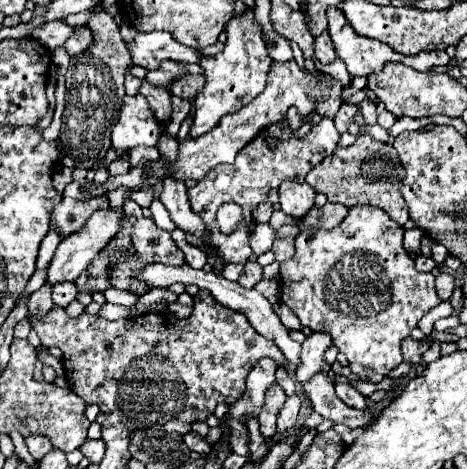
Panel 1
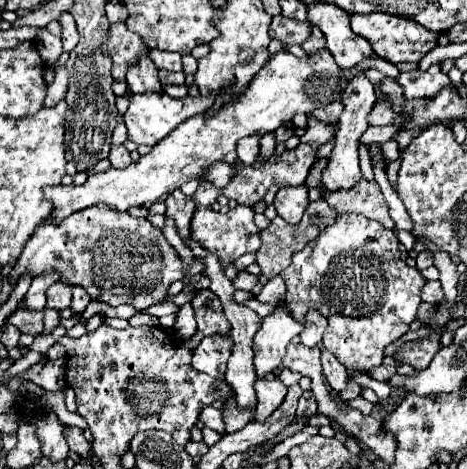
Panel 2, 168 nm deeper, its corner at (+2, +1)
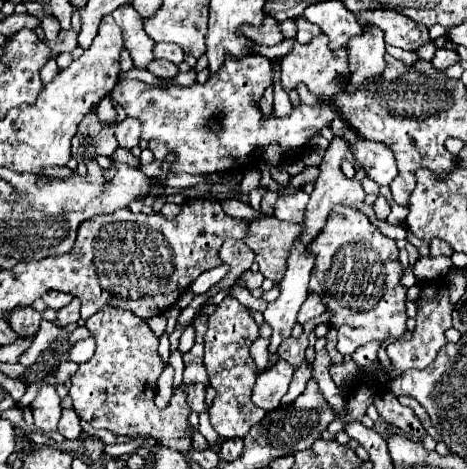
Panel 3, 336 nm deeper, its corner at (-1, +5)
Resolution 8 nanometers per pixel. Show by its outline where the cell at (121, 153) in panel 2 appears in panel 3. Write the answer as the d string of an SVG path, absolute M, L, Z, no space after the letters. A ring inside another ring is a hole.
M124 119L118 123L116 127L116 139L118 139L118 145L120 147L126 147L126 149L132 149L138 145L140 141L140 133L142 133L142 125L138 123L138 119Z

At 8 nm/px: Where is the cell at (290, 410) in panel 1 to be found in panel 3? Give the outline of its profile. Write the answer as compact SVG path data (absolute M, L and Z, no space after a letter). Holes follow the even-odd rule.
M308 361L300 363L296 367L296 371L294 371L294 377L292 377L288 393L282 397L282 405L288 405L290 401L294 401L306 389L306 383L310 381L310 377L312 377L312 363L308 363Z

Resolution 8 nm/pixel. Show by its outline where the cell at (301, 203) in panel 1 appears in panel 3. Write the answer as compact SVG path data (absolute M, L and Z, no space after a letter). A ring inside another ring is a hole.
M298 191L294 195L282 195L274 203L274 215L280 221L290 221L290 223L302 223L304 219L304 209L308 203L308 195L304 191Z

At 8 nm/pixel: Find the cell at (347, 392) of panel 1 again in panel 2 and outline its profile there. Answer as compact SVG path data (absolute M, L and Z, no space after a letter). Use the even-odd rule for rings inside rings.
M327 351L321 353L321 363L323 363L323 373L325 373L325 379L327 383L335 389L335 391L343 391L349 383L349 377L347 377L347 369Z

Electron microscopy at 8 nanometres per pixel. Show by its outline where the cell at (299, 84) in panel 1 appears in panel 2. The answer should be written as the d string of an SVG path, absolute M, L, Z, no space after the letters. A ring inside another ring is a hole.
M321 49L309 59L297 59L295 55L285 51L273 53L243 95L239 95L233 103L223 105L207 121L201 115L183 121L173 133L161 139L151 149L151 153L143 155L137 163L131 163L125 169L109 167L103 173L87 177L83 185L47 187L45 197L53 201L53 219L55 223L61 223L71 213L97 203L105 203L117 211L127 211L135 205L155 203L163 195L173 193L191 179L201 181L203 173L213 163L235 163L235 147L239 139L275 131L281 125L289 123L297 113L313 113L317 107L341 101L345 87L347 79L343 77L341 67L335 63L333 55L327 49Z

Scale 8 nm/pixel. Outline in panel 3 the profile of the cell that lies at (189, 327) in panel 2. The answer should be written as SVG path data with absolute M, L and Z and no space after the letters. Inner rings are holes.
M190 325L190 327L184 329L184 333L182 333L182 337L180 337L180 347L178 347L178 351L180 351L180 353L188 353L188 351L192 349L192 345L194 345L194 327Z

